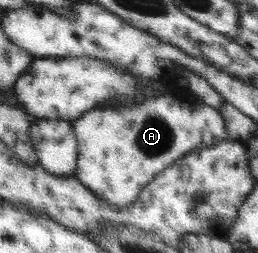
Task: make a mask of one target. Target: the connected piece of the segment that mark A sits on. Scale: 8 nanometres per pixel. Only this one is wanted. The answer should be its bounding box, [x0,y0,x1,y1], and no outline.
[72,91,229,207]

